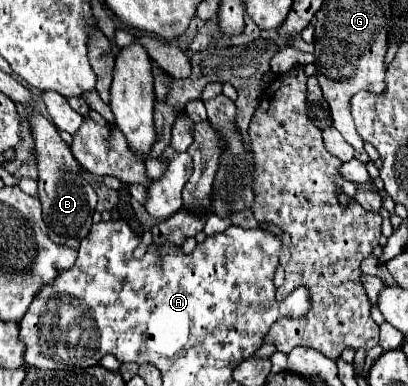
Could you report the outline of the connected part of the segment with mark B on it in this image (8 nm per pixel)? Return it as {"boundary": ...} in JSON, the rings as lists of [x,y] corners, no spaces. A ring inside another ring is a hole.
{"boundary":[[[38,111],[30,115],[32,133],[36,141],[38,155],[38,197],[44,209],[44,221],[50,229],[50,239],[58,245],[66,245],[78,249],[82,239],[88,237],[92,227],[92,213],[96,207],[96,193],[92,185],[78,173],[78,163],[70,151],[70,145],[64,143],[58,129],[42,117]]]}

